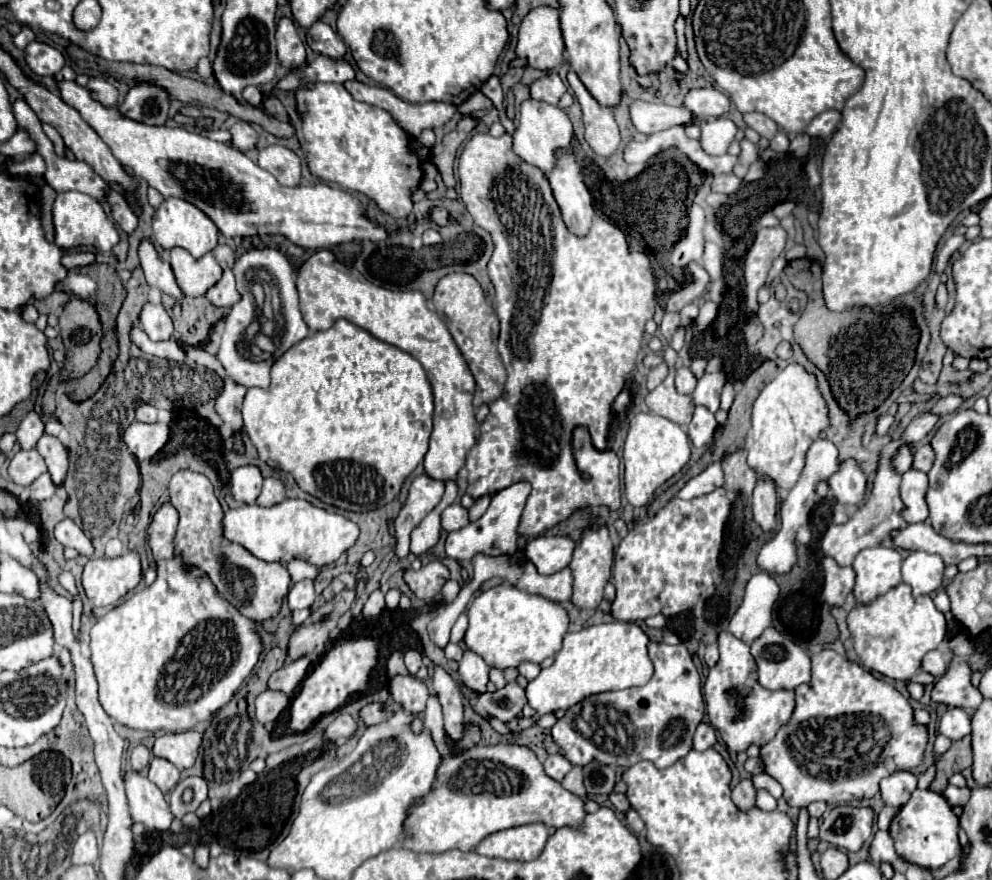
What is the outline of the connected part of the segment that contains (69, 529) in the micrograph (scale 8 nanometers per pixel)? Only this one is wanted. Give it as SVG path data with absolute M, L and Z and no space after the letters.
M65 519L61 521L57 527L55 527L55 537L61 545L65 547L73 547L77 549L79 555L87 555L87 557L93 557L93 543L91 539L83 533L81 527L77 527L71 519Z

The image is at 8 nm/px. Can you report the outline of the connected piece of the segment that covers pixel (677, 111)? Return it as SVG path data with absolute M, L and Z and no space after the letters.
M631 101L629 113L635 129L645 135L653 135L673 125L687 125L695 121L693 113L689 113L683 107L671 107L671 105L647 103L647 101Z

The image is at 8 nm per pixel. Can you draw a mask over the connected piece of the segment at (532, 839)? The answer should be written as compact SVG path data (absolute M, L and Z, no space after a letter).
M533 823L493 833L493 837L481 841L481 845L475 851L485 857L533 861L545 849L547 839L549 839L549 829L541 823Z

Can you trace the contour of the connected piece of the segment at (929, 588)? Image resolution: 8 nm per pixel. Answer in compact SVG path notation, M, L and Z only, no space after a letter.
M911 551L903 561L903 581L913 587L913 595L929 595L943 585L945 563L941 557Z

